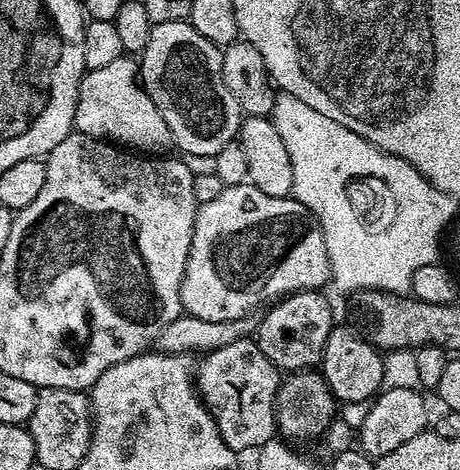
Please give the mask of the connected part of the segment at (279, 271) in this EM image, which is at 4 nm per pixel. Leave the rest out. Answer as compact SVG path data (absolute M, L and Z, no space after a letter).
M248 181L224 187L213 201L198 204L193 241L181 281L181 305L186 314L201 321L246 319L254 307L262 308L290 295L292 291L326 288L330 277L331 266L329 253L325 249L325 237L311 211L305 209L305 205L298 203L294 197L269 197L269 193L261 193L261 189Z

